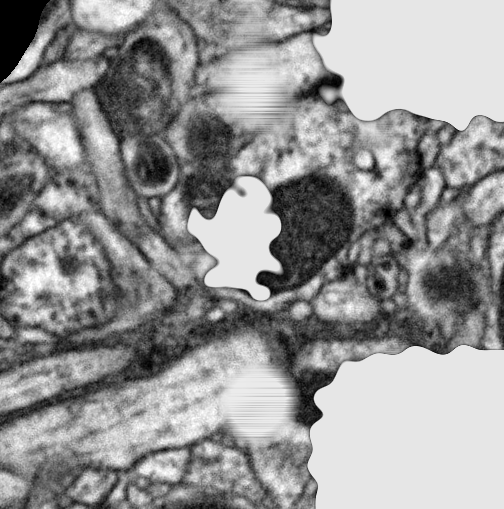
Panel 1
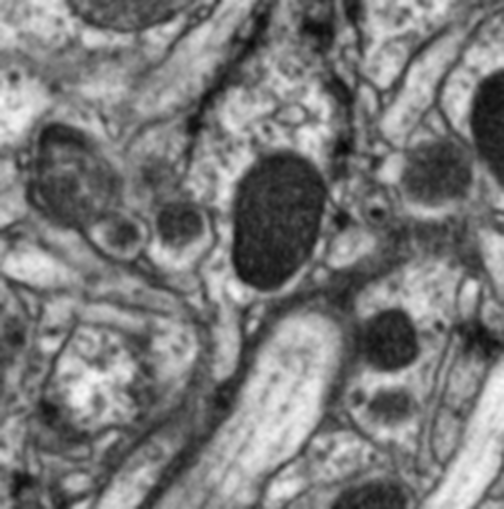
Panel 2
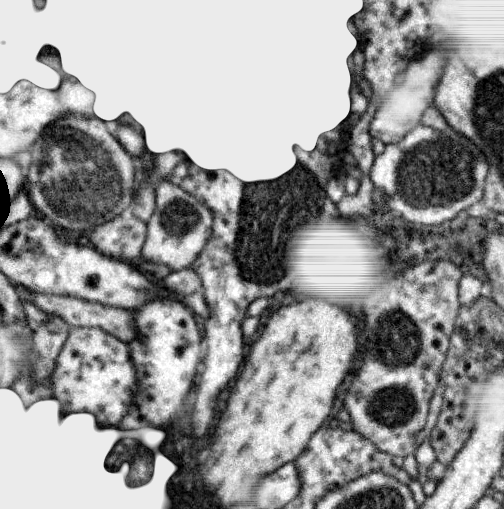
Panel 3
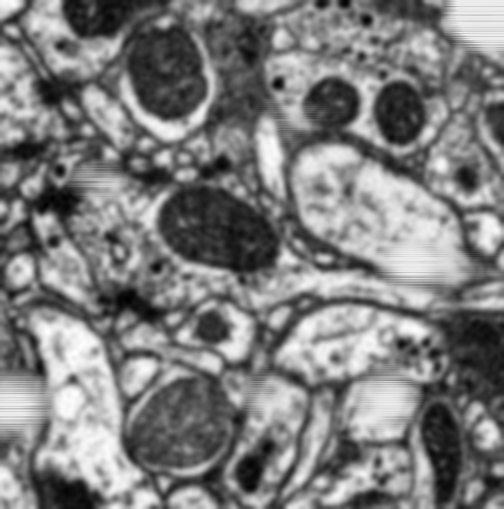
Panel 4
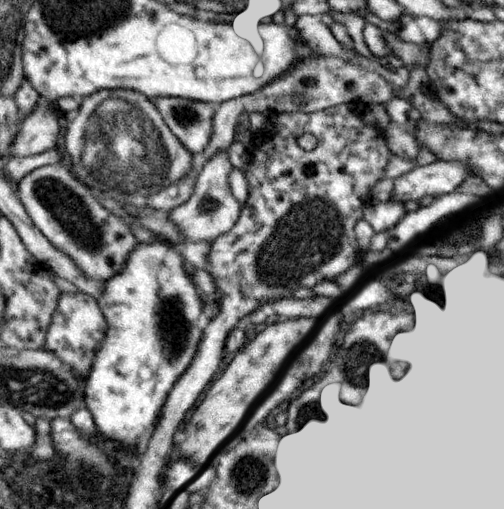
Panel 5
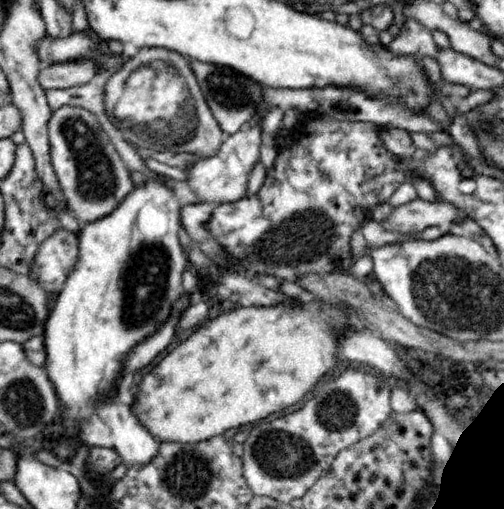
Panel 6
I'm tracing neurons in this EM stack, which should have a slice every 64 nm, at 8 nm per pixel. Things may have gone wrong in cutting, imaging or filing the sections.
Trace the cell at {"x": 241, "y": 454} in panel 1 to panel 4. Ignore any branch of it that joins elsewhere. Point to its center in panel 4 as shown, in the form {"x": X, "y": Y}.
{"x": 456, "y": 165}

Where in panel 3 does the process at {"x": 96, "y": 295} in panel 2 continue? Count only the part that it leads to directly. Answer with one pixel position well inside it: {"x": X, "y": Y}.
{"x": 31, "y": 254}

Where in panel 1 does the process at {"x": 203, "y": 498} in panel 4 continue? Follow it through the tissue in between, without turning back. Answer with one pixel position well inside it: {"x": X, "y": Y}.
{"x": 87, "y": 46}

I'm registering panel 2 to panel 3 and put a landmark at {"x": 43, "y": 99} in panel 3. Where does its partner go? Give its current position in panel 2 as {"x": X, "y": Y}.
{"x": 43, "y": 99}

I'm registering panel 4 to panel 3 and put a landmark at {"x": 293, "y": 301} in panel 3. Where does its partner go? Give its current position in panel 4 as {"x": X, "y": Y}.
{"x": 298, "y": 212}

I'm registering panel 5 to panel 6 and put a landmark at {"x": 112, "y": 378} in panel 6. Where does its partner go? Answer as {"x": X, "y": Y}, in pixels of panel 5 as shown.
{"x": 163, "y": 424}

